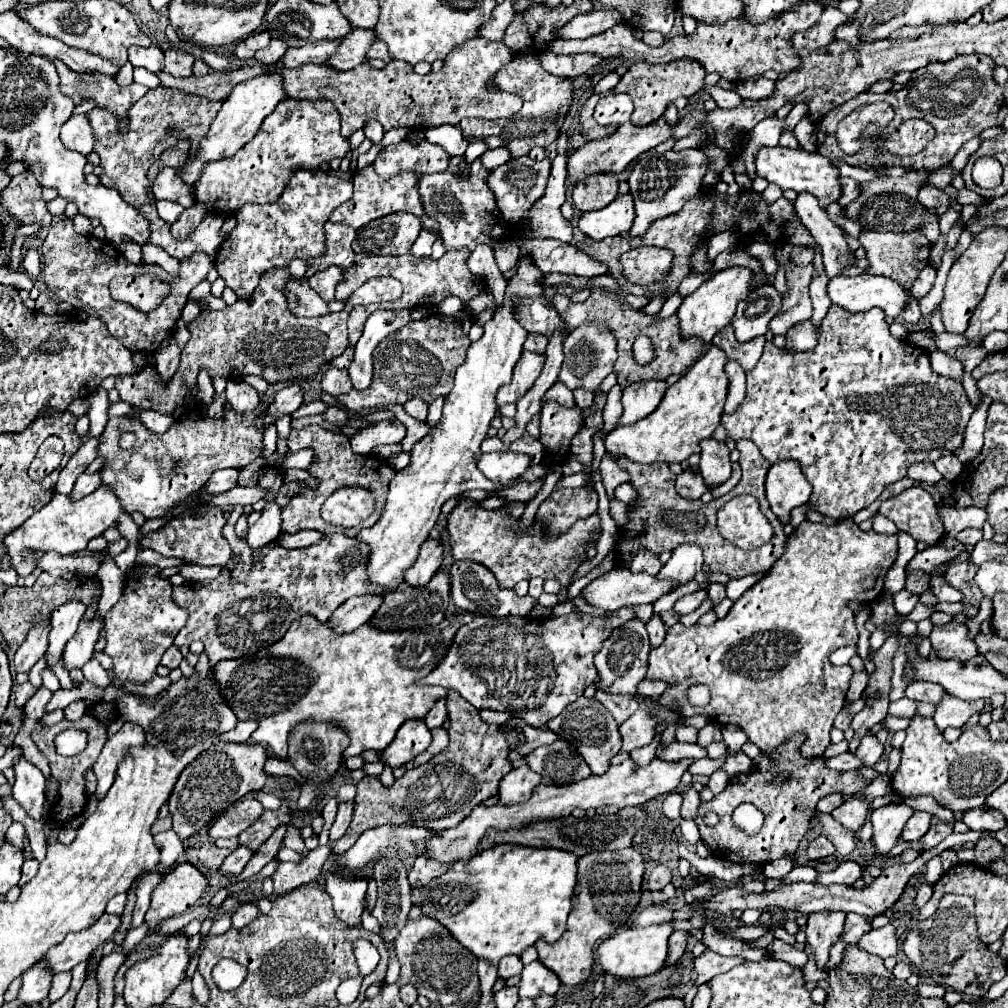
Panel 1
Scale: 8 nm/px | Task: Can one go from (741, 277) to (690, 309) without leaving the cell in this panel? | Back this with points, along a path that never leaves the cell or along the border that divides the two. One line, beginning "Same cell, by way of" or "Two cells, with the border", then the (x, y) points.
Same cell, by way of (727, 292), (693, 305)

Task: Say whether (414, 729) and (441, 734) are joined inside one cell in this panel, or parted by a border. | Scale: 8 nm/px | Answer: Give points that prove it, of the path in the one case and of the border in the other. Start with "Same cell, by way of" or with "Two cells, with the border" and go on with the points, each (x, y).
Two cells, with the border (405, 765), (431, 745), (432, 734), (430, 730)

